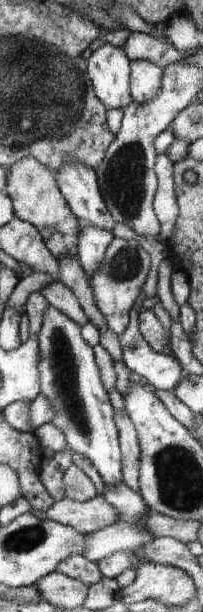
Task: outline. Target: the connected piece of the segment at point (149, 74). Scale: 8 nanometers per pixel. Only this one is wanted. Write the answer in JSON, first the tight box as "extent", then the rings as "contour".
{"extent":[130,60,163,104],"contour":[[[133,60],[130,62],[130,94],[132,101],[137,104],[151,102],[161,92],[161,78],[163,69],[147,60]]]}

